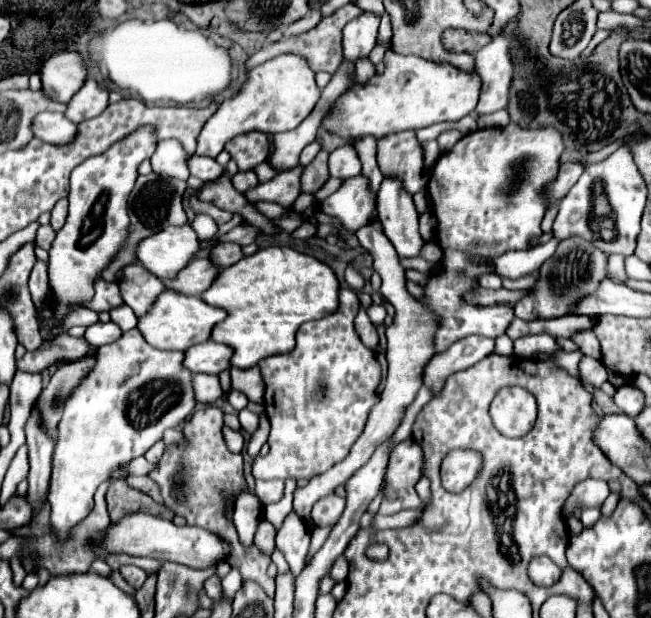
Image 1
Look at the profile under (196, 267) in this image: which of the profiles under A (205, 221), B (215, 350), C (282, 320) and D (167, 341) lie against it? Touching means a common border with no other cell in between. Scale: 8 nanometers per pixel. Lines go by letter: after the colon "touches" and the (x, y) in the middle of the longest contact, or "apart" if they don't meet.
A: apart
B: apart
C: touches (210, 283)
D: touches (181, 293)

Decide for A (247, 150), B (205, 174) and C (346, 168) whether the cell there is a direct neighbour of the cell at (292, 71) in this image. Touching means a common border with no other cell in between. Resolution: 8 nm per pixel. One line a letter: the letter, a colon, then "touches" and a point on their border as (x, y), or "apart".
A: touches (247, 132)
B: touches (205, 155)
C: apart

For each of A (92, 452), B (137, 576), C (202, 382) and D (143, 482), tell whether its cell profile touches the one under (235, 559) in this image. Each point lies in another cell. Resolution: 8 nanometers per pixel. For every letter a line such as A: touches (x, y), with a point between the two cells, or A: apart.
A: touches (189, 416)
B: apart
C: touches (207, 404)
D: touches (158, 488)

